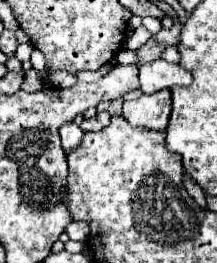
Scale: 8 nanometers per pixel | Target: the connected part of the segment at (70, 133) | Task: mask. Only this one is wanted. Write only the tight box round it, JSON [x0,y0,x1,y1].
[60,123,84,153]

